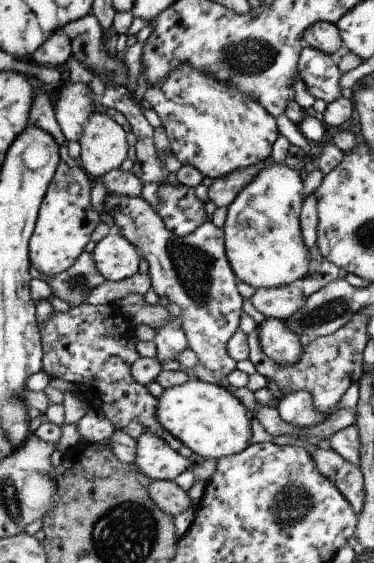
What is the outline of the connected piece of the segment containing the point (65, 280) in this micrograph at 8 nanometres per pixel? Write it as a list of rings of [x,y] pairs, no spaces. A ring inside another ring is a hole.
[[[86,252],[70,269],[56,274],[49,282],[56,296],[74,308],[85,303],[87,296],[105,281],[93,253]]]

